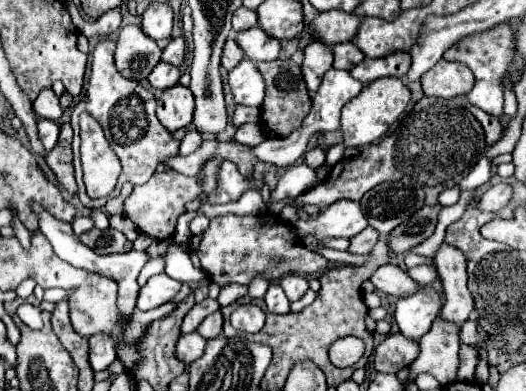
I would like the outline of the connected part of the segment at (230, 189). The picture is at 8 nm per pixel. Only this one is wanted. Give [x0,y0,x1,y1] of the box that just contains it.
[209,160,262,204]

